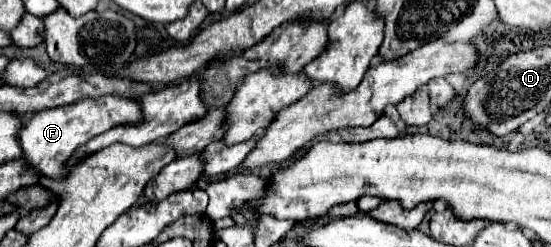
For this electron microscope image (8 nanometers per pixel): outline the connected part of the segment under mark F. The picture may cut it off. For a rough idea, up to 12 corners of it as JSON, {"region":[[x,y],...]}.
{"region":[[119,95],[39,111],[23,123],[23,161],[61,181],[77,147],[137,123]]}

